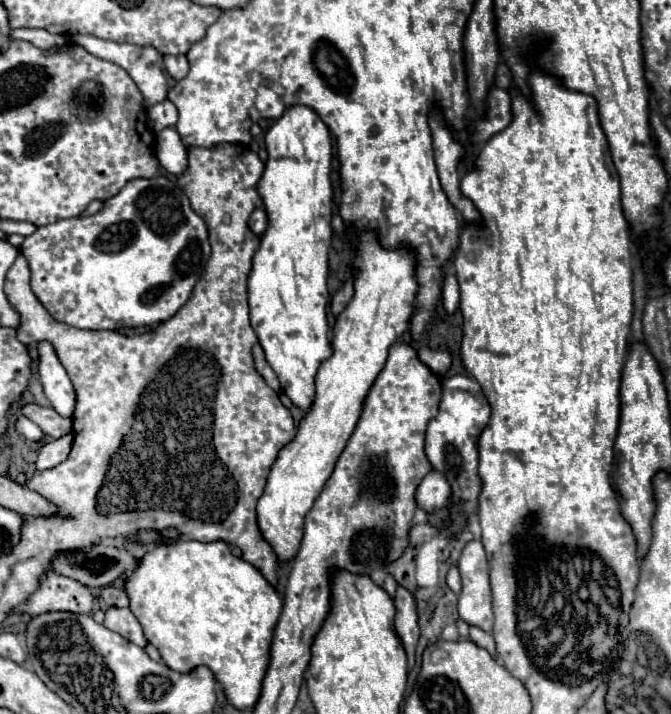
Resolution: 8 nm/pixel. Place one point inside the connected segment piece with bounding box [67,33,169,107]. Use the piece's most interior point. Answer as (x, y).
(145, 65)

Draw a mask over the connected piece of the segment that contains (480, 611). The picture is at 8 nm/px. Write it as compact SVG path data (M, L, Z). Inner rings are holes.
M469 541L459 559L459 571L463 589L459 593L457 609L459 617L473 627L491 633L493 611L491 611L491 587L489 567L481 541Z

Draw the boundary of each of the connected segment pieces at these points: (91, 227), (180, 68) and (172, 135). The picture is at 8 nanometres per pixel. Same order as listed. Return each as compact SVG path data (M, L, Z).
M153 177L153 179L133 179L129 181L119 195L111 197L105 201L105 207L89 217L73 217L73 219L61 219L53 225L45 225L45 227L37 227L37 231L29 237L25 237L23 245L19 247L19 253L27 259L29 267L31 267L31 289L35 293L35 297L43 303L43 307L53 315L55 321L67 323L71 327L77 329L89 329L89 331L101 331L101 329L109 329L109 331L119 331L119 329L137 329L137 327L147 327L153 323L163 323L169 317L173 317L191 297L191 291L197 283L197 279L203 273L203 267L209 259L211 247L207 241L207 225L205 221L191 209L187 195L183 193L183 189L167 179L167 177Z
M165 55L165 69L175 81L183 79L189 73L187 57L185 55Z
M173 127L163 129L155 139L155 155L171 175L181 177L187 165L187 149L183 147L177 131Z

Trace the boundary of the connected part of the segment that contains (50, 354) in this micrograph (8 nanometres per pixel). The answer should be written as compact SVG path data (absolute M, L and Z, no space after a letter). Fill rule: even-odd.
M41 341L39 343L39 375L41 375L41 383L43 383L43 391L47 395L47 399L51 401L53 409L63 415L63 417L71 417L73 409L75 409L75 391L73 391L73 383L67 377L63 365L59 363L51 343Z

